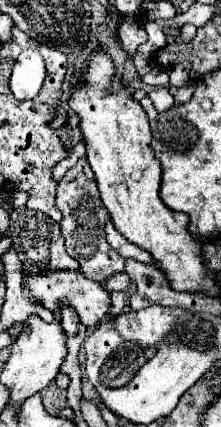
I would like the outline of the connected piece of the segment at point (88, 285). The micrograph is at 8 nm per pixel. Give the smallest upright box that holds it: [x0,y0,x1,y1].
[26,270,112,328]

